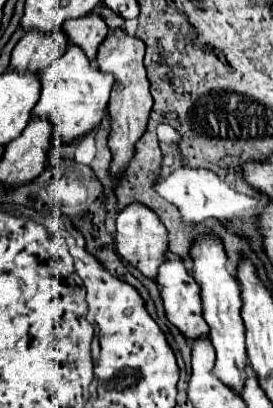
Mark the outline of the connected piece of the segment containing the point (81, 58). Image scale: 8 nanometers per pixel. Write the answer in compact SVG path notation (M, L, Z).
M66 46L64 54L54 62L42 76L42 94L38 104L32 110L32 116L40 116L52 122L54 128L54 142L58 148L64 148L70 142L82 140L90 134L100 122L102 112L108 106L110 90L114 78L110 74L102 74L98 68L90 64L86 54L78 46Z

